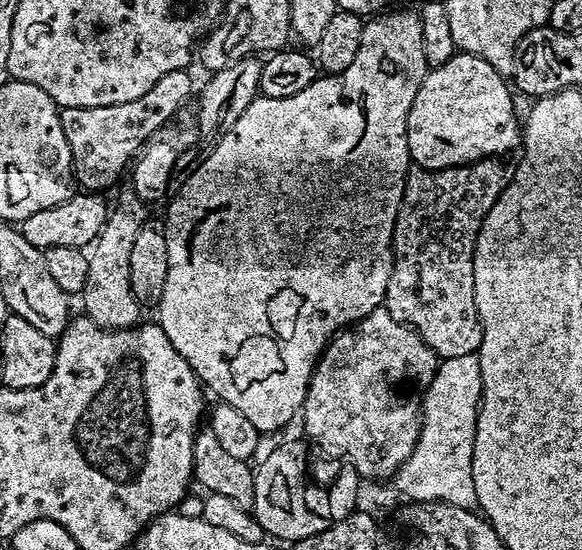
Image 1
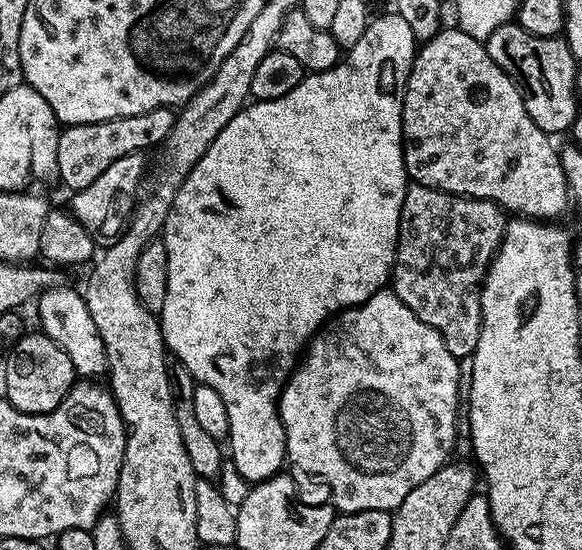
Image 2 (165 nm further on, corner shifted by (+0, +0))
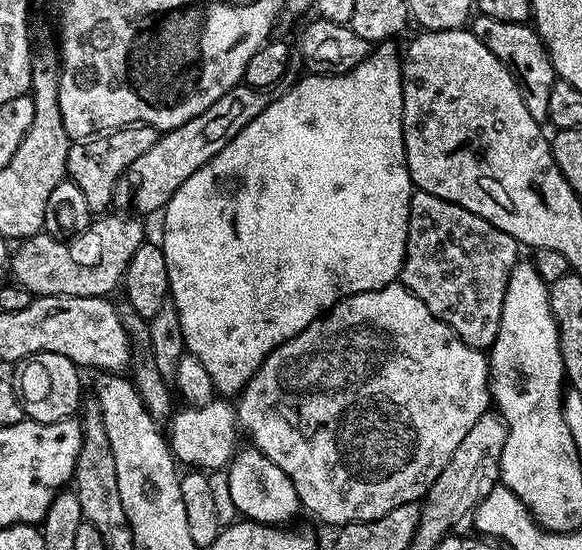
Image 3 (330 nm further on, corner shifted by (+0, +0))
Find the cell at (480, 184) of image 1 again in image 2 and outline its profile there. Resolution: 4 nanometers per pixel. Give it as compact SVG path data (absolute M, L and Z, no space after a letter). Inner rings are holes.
M409 183L406 198L402 202L400 233L396 243L396 265L390 277L391 291L396 293L426 326L438 330L446 342L446 350L458 358L471 357L482 334L482 306L480 289L484 287L484 275L495 258L504 237L506 213L494 202L475 200L469 196L455 196L430 186Z

